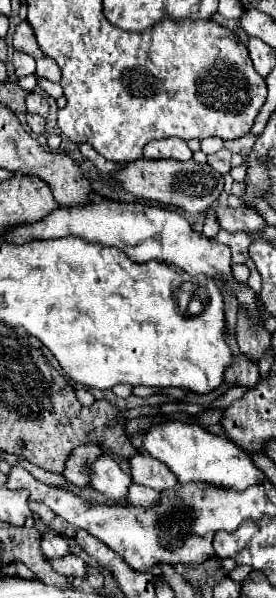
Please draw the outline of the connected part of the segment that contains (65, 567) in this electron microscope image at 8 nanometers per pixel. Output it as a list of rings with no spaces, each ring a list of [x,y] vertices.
[[[67,555],[63,561],[51,561],[51,565],[55,567],[57,573],[65,575],[65,577],[79,577],[79,579],[87,579],[87,563],[77,557],[77,555]]]

